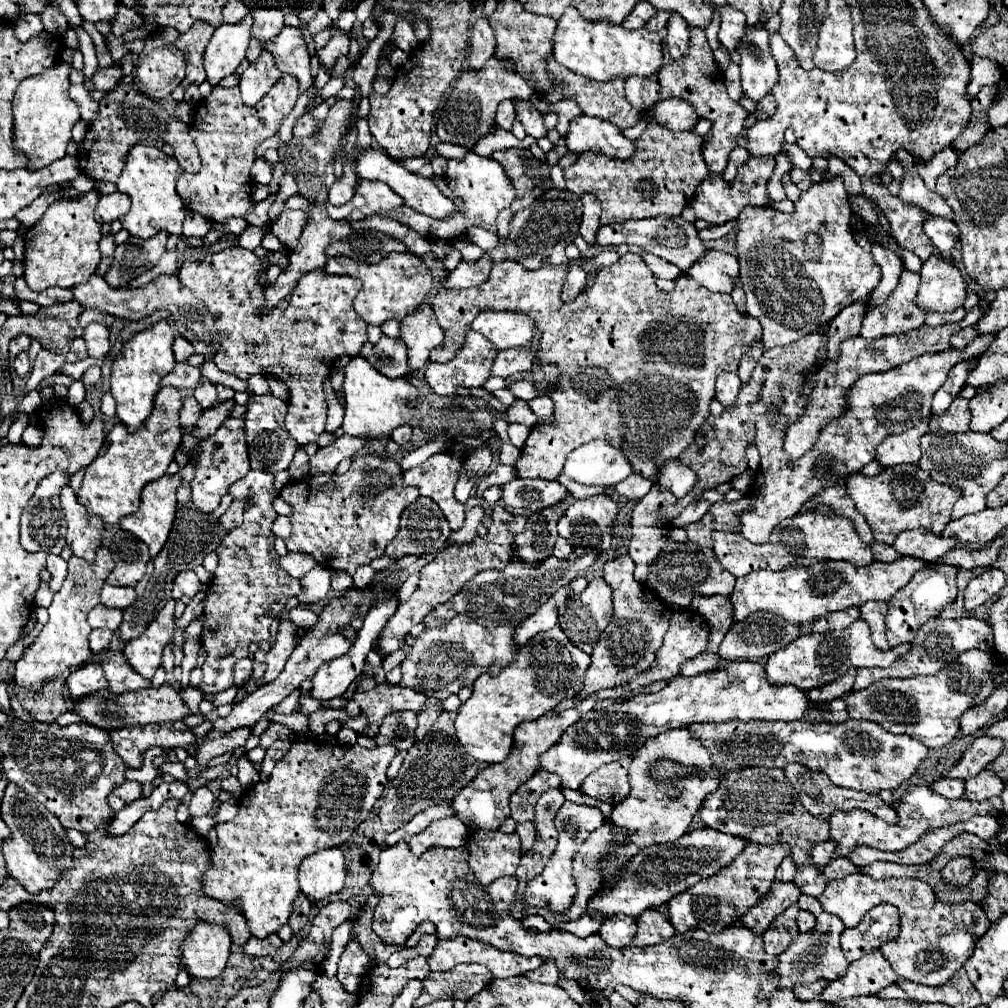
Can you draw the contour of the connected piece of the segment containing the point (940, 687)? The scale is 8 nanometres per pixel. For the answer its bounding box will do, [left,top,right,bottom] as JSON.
[846,649,996,747]

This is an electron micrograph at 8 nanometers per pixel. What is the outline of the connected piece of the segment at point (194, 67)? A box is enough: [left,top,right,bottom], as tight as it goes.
[174,21,214,85]

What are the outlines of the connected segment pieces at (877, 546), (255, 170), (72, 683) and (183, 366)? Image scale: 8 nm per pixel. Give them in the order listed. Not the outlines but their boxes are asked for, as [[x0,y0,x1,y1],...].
[[872,543,900,563],[252,157,272,183],[66,663,108,699],[162,361,200,389]]

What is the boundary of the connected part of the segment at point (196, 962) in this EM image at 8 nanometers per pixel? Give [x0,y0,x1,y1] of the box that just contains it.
[182,921,232,977]

